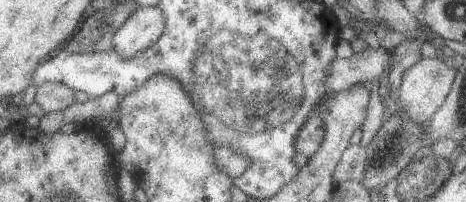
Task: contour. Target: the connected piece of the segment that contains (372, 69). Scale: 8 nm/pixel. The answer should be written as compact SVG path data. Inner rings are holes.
M367 47L346 59L335 58L327 68L327 77L323 78L325 92L347 90L349 86L361 82L374 83L382 72L390 68L391 58L392 53L383 47L377 47L377 50Z

